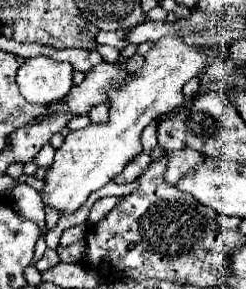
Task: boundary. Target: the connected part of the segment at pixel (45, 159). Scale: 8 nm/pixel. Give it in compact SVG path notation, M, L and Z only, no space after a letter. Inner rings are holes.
M47 143L43 148L39 151L39 153L35 157L35 161L37 165L42 168L47 168L51 166L53 163L55 149L50 143Z

